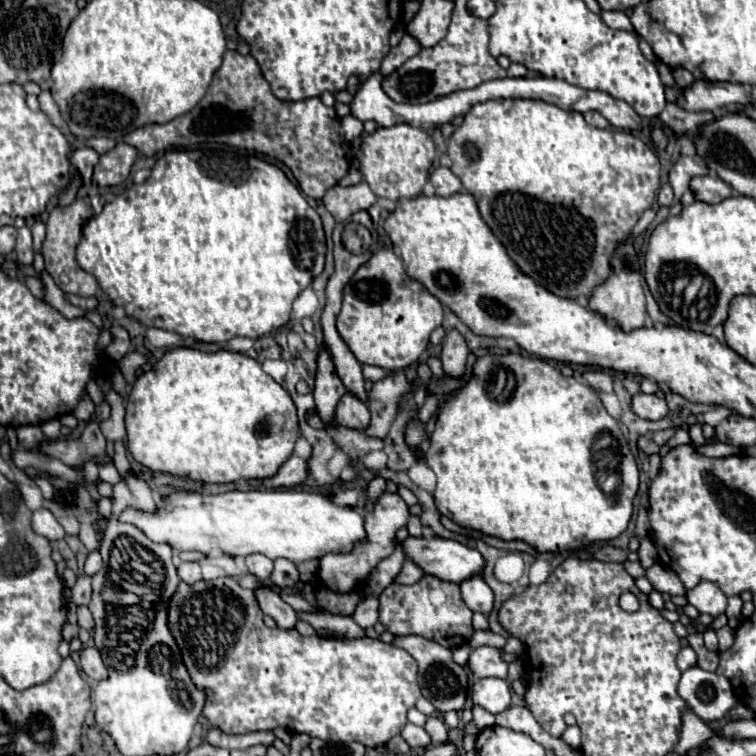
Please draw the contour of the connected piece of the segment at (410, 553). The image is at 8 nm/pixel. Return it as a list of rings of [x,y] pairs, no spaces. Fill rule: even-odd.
[[[410,536],[404,540],[404,550],[406,550],[406,556],[412,562],[416,562],[426,574],[432,574],[444,582],[454,582],[454,584],[460,584],[472,576],[482,574],[482,570],[486,566],[484,556],[476,548],[468,548],[460,542],[446,540],[440,536],[428,536],[428,538],[412,538]]]

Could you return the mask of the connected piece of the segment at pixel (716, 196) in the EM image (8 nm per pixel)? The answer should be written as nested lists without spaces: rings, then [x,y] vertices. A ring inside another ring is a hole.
[[[700,176],[700,178],[692,178],[690,188],[696,194],[696,200],[704,200],[708,204],[718,204],[724,198],[730,198],[734,194],[734,190],[720,178],[712,178],[712,176]]]

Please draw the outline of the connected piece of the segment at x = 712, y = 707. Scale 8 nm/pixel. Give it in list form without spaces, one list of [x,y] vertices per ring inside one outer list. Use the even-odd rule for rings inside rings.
[[[698,666],[682,672],[678,694],[704,722],[726,718],[730,708],[736,704],[730,680],[716,672],[706,672]]]

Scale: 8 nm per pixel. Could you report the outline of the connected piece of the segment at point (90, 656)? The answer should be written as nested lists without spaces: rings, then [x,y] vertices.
[[[84,648],[80,650],[80,668],[94,680],[104,680],[108,678],[106,666],[100,658],[100,652],[96,648]]]

